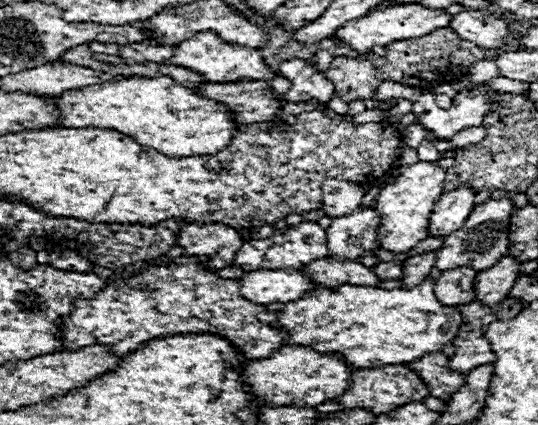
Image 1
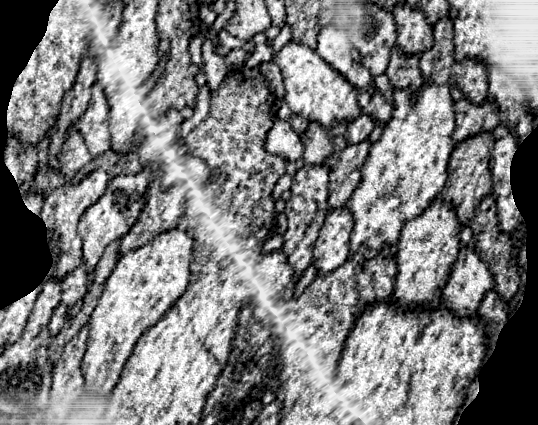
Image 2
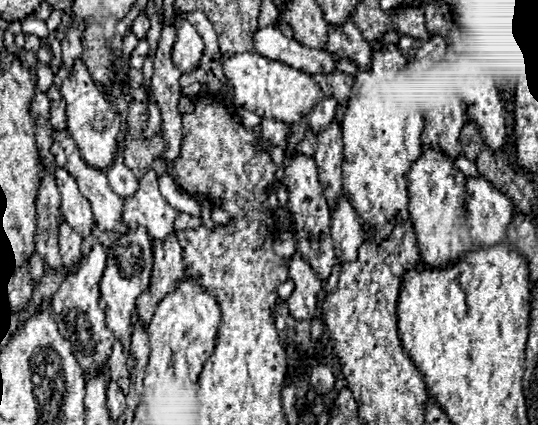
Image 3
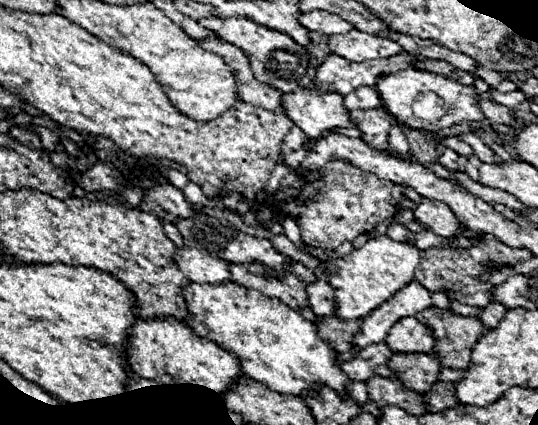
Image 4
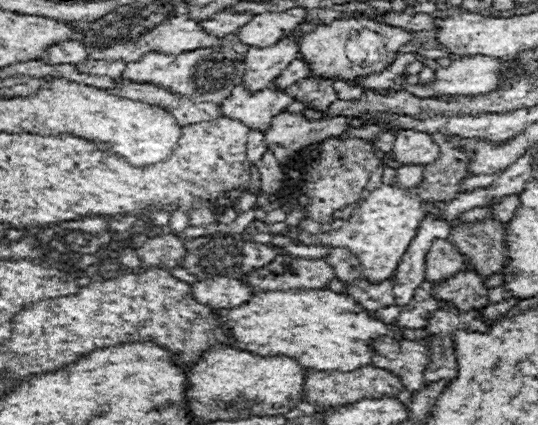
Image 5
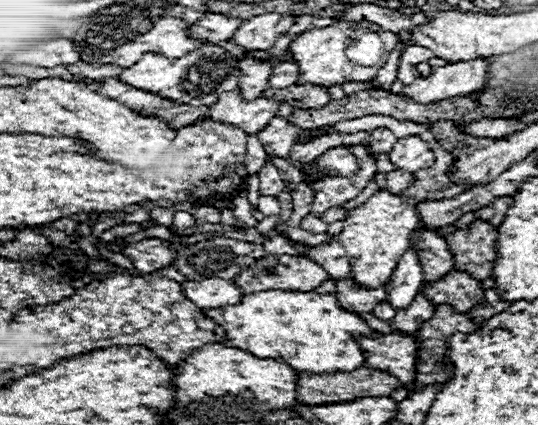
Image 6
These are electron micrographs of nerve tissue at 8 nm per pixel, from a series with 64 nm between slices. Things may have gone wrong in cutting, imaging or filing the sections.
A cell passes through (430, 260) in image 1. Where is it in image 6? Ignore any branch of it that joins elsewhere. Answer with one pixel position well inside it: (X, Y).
(353, 299)

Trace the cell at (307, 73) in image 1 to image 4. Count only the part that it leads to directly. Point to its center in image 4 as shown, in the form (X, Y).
(308, 111)

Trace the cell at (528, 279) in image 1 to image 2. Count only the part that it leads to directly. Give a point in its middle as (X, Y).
(435, 5)

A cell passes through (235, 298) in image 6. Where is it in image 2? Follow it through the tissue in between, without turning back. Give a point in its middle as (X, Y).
(330, 252)

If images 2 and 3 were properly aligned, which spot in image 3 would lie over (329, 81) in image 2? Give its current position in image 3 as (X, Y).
(276, 71)

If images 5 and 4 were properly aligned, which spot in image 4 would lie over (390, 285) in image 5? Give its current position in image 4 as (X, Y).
(345, 331)

